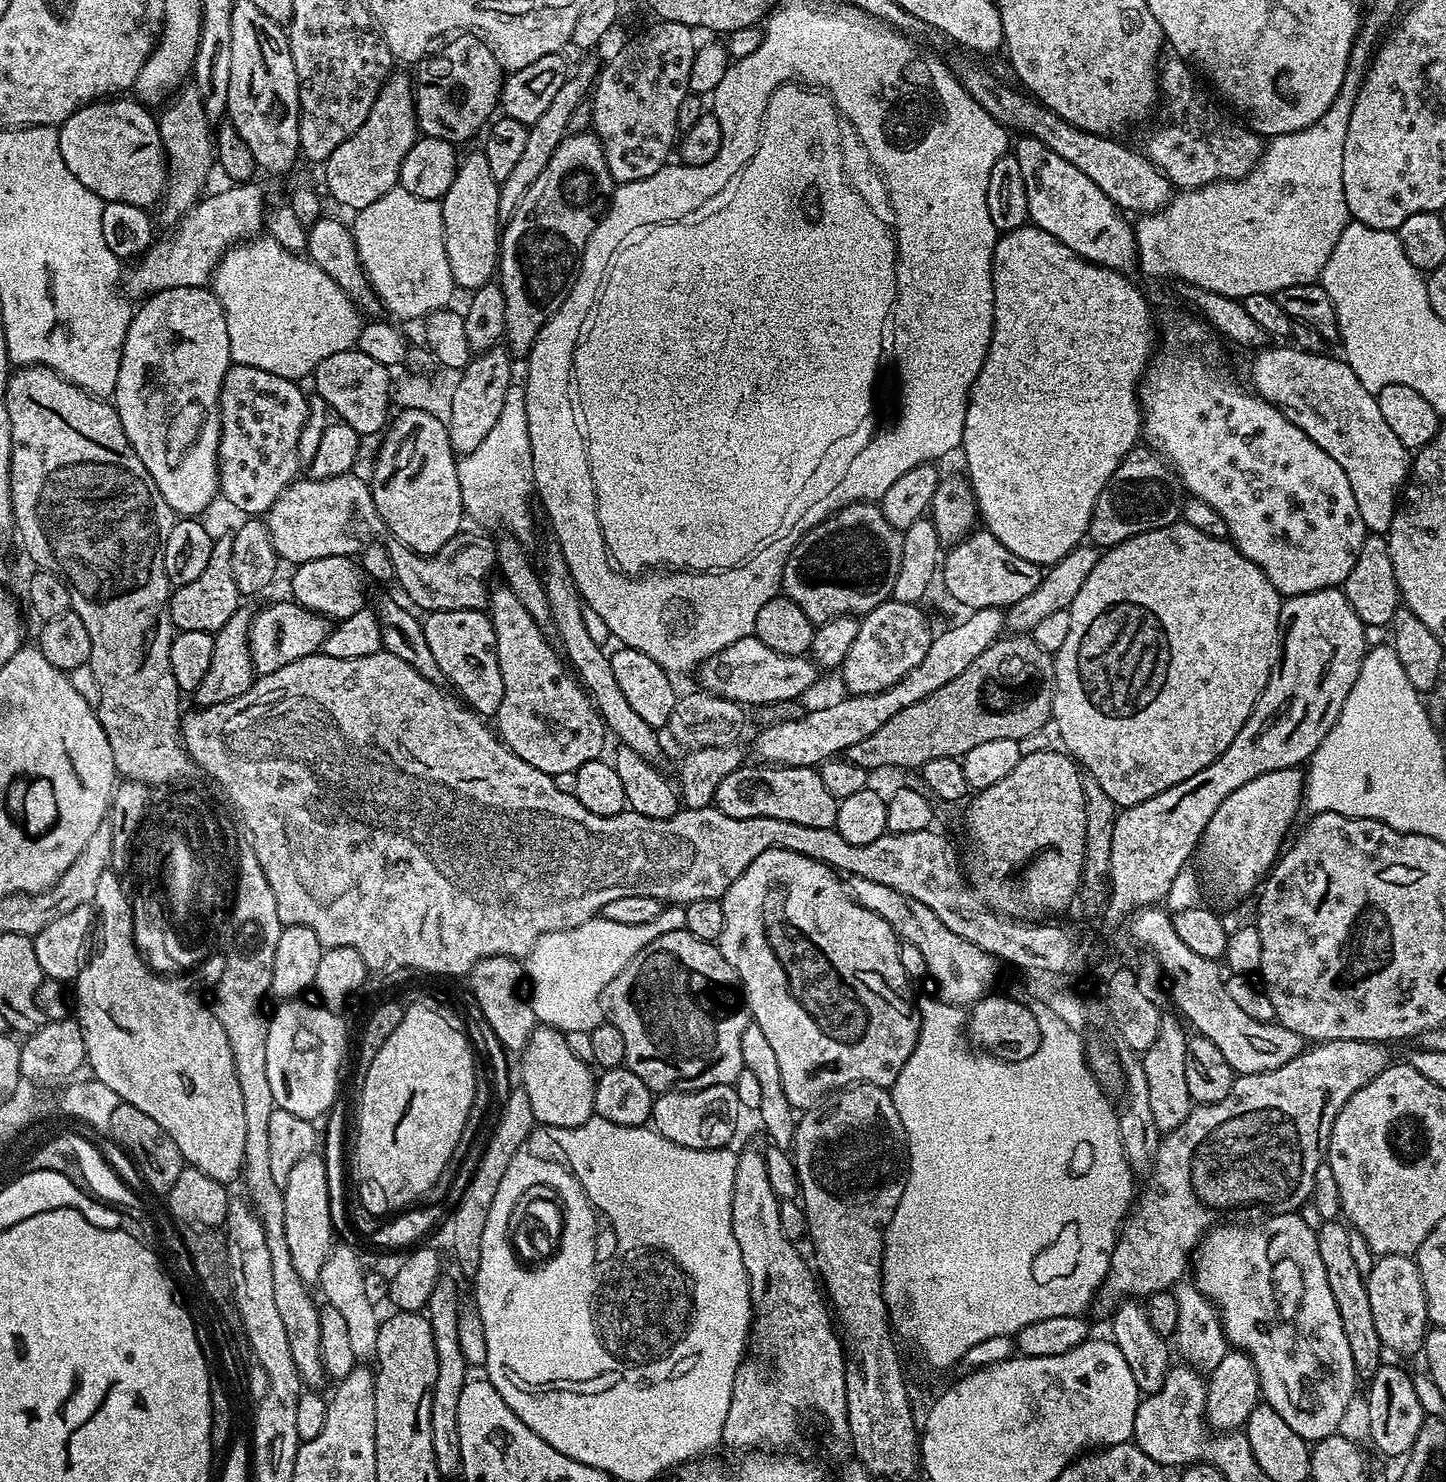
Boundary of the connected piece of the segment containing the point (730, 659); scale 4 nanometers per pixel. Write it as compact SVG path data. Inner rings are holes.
M755 634L738 638L734 646L726 646L714 654L707 662L700 665L699 687L705 692L712 692L732 700L741 706L748 704L784 704L787 700L796 700L803 692L808 692L816 684L818 669L807 655L783 656L770 646L762 643Z

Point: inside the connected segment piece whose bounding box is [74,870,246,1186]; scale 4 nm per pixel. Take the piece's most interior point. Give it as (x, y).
(151, 1037)

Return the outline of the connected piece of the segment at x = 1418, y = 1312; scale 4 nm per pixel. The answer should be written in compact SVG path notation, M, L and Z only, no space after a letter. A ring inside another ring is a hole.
M1390 1254L1375 1257L1373 1269L1365 1279L1369 1292L1370 1309L1374 1318L1374 1330L1378 1332L1383 1347L1390 1353L1412 1356L1424 1347L1424 1338L1430 1331L1426 1290L1422 1286L1422 1274L1412 1256Z

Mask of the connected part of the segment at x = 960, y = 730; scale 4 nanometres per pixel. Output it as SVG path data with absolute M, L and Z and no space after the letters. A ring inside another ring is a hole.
M1008 634L995 640L954 682L946 682L942 690L934 690L922 702L914 702L914 706L906 706L885 722L878 726L870 738L862 742L854 742L844 753L843 759L854 762L854 766L862 766L869 770L875 768L912 768L919 770L923 764L934 758L962 758L974 746L982 746L982 742L998 742L998 738L1022 740L1027 735L1043 732L1049 727L1052 719L1052 703L1056 693L1056 662L1053 653L1042 650L1032 641L1028 634Z

